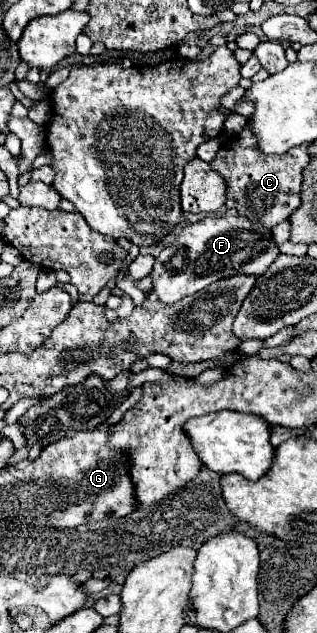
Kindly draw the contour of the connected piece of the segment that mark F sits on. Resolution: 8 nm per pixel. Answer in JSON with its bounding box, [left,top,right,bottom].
[150,209,280,303]

